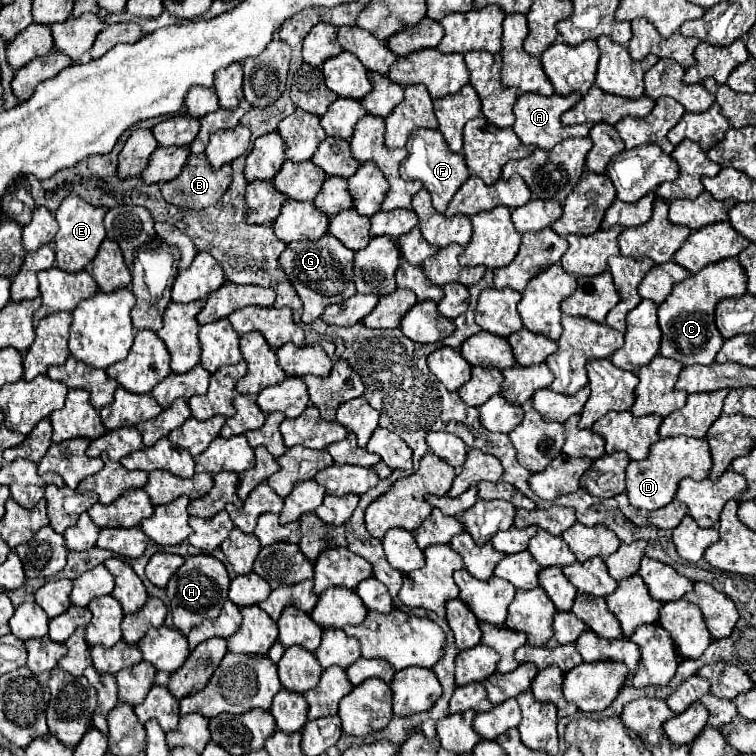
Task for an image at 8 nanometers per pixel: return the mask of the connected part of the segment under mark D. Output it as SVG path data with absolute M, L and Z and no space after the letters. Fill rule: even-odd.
M668 437L660 439L650 447L650 453L642 461L630 461L626 467L626 495L630 503L644 511L654 511L668 505L676 491L678 483L684 477L692 479L706 479L712 467L710 447L706 439L692 439L692 437Z

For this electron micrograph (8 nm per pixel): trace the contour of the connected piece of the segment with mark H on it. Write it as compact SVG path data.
M192 555L186 557L186 563L170 577L170 583L166 587L170 597L170 609L174 615L176 627L182 631L182 635L188 635L194 625L200 625L204 619L216 619L222 611L222 605L228 597L228 571L222 561L218 561L212 555Z

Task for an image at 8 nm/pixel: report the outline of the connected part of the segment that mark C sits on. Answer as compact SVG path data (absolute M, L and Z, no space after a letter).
M722 259L706 265L698 273L674 285L668 299L658 307L658 323L662 329L660 355L686 365L710 365L720 351L724 339L714 325L714 307L722 299L742 297L746 293L746 275L738 259Z

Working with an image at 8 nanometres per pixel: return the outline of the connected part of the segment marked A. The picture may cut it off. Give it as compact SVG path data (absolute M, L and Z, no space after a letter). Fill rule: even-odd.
M522 93L514 103L516 121L514 121L512 129L522 139L522 143L526 143L526 145L534 143L534 147L540 147L540 149L552 149L554 145L558 145L560 141L564 141L568 137L586 137L590 133L590 129L592 129L592 123L566 127L560 121L560 115L564 111L568 111L574 103L578 103L580 97L582 95L578 95L578 93L570 93L570 95L556 95L554 93L550 97L544 97L544 95L538 95L538 93Z

